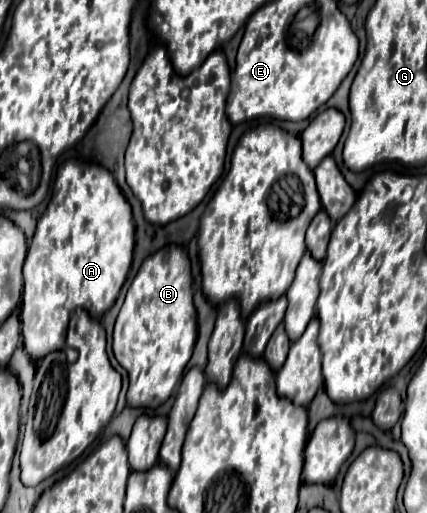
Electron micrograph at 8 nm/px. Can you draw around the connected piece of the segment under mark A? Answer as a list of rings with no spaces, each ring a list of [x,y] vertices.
[[[69,160],[58,167],[56,179],[52,185],[52,197],[38,221],[36,233],[28,247],[26,263],[22,273],[24,286],[20,305],[20,321],[24,349],[30,357],[38,359],[50,351],[64,347],[66,327],[70,313],[76,307],[86,309],[92,317],[104,315],[112,303],[116,301],[120,287],[126,281],[130,263],[132,263],[132,249],[134,249],[134,223],[132,223],[132,209],[124,197],[112,173],[102,165],[80,163]]]

